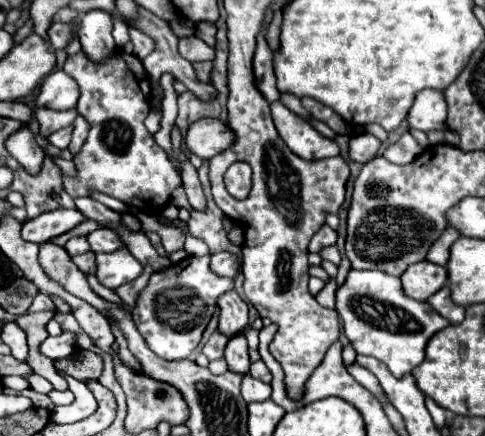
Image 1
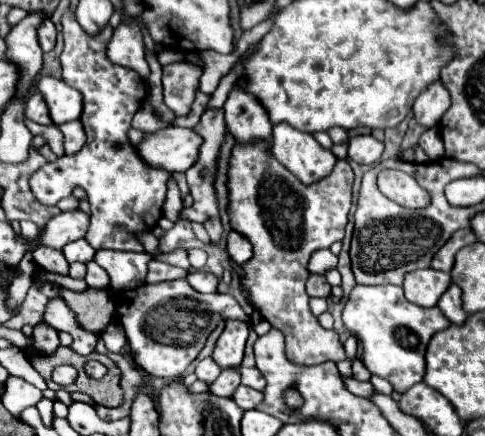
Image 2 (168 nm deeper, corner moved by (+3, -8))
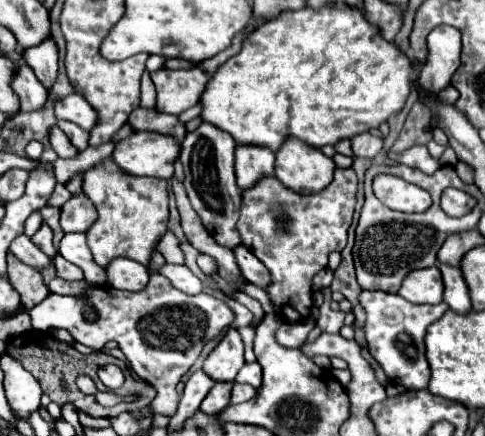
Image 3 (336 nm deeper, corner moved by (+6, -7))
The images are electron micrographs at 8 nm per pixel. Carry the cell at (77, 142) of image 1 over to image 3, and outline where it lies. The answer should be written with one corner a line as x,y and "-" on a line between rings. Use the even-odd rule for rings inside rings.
57,121
57,125
61,127
61,131
65,131
65,135
69,137
69,141
75,145
77,151
83,151
87,149
87,141
89,141
89,133
85,129
81,129
79,125
75,123
69,123
69,121

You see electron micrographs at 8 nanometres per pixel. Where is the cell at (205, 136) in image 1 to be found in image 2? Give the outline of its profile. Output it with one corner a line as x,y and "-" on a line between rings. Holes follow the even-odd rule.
168,126
152,134
144,134
144,140
136,146
136,152
150,168
162,168
166,172
186,172
198,158
202,140
190,128

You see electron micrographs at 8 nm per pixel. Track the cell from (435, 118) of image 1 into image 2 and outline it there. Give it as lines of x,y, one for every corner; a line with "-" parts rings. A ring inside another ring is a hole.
436,80
426,90
420,92
420,96
414,100
412,112
418,124
434,128
438,126
448,106
450,106
450,92
444,88
444,84
440,84
440,80

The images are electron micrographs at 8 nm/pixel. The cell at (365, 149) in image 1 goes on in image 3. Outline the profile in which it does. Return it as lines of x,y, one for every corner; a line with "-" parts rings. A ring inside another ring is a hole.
361,133
361,135
355,135
351,139
351,149
353,149
355,157
373,159
383,149
383,139
373,137
371,133

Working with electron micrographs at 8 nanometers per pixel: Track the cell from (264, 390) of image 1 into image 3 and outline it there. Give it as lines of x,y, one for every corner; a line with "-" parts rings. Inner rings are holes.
235,383
233,385
233,393
231,393
231,403
245,403
245,401
251,401
255,395
257,395
255,387

